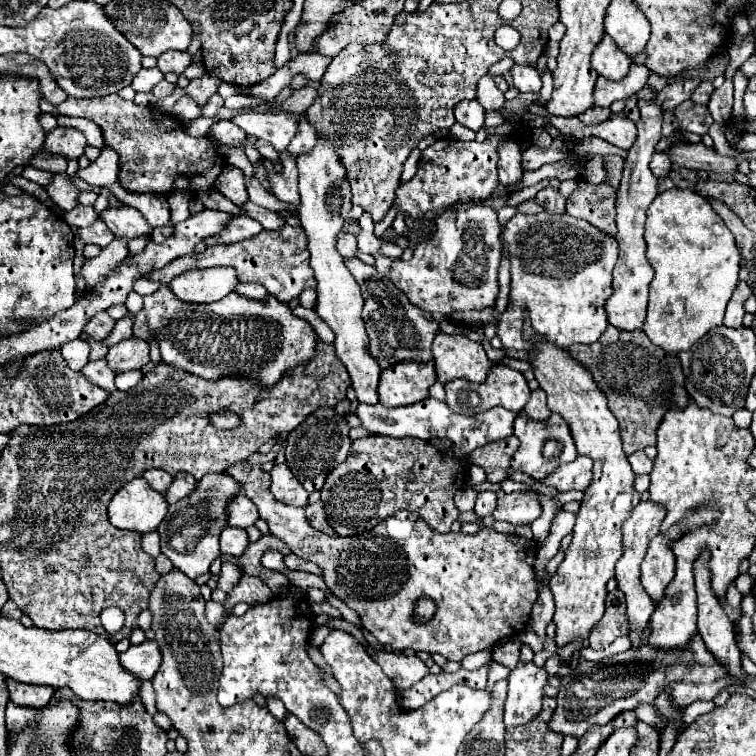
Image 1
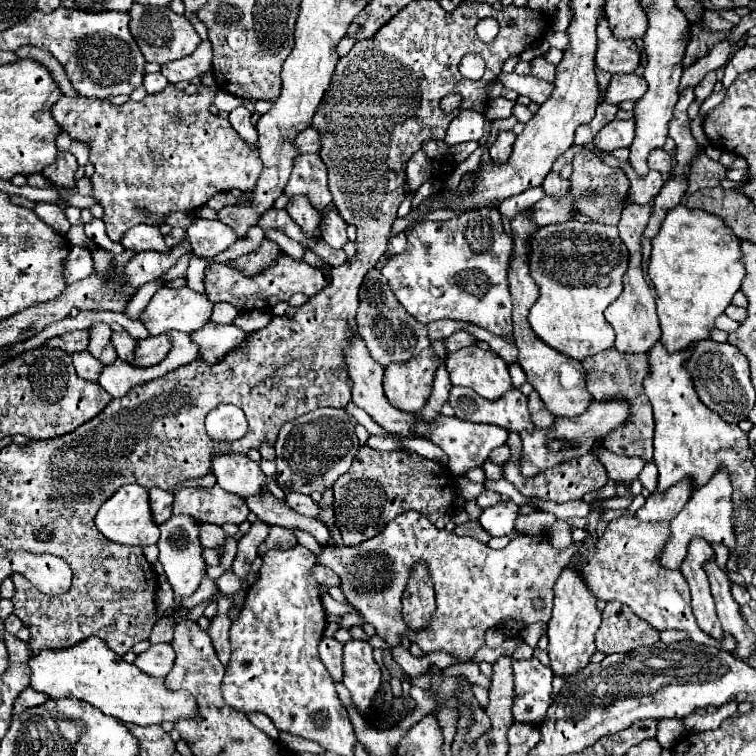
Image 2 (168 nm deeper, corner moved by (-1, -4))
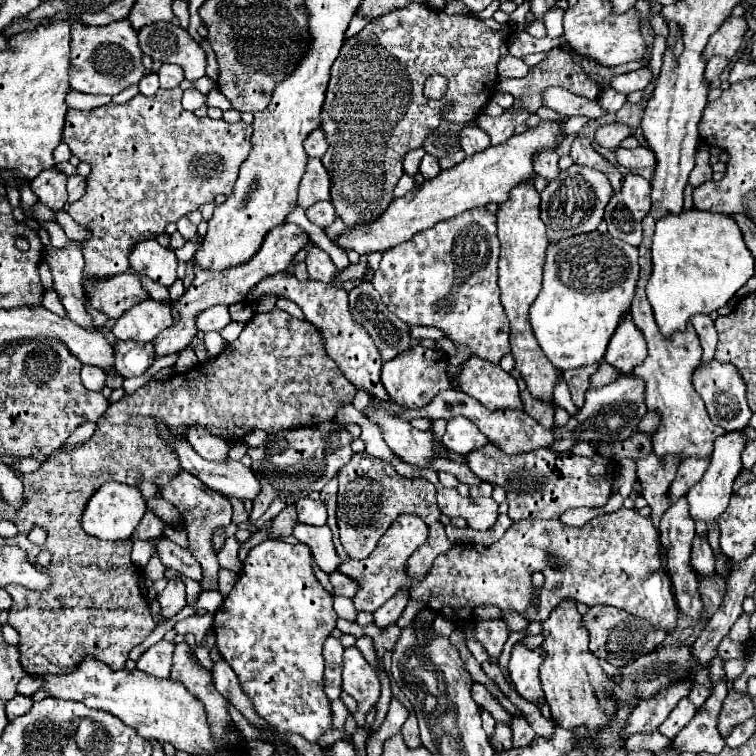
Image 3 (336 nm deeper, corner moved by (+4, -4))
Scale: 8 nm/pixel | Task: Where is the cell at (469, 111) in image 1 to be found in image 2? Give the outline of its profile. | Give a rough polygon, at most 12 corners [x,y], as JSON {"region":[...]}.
{"region":[[463,110],[449,124],[445,144],[451,148],[483,136],[485,116]]}

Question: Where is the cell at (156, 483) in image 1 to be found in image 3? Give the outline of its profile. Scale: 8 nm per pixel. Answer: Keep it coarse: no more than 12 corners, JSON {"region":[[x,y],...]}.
{"region":[[148,510],[134,540],[162,536],[164,522]]}

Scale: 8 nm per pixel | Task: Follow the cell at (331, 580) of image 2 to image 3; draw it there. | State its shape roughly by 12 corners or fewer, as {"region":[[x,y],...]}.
{"region":[[340,572],[330,574],[336,596],[352,598],[358,592],[358,582]]}

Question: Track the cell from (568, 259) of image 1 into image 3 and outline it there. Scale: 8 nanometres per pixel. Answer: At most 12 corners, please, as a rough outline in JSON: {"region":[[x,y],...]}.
{"region":[[600,232],[548,246],[530,324],[560,372],[600,362],[638,250]]}

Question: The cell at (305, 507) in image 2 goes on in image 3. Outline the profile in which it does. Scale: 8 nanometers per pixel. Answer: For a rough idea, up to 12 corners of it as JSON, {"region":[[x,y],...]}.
{"region":[[298,500],[298,520],[310,526],[326,524],[322,500]]}

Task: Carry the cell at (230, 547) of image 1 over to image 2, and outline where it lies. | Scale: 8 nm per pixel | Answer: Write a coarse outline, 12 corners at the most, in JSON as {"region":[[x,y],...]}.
{"region":[[215,524],[201,526],[201,544],[205,548],[223,550],[225,534]]}

